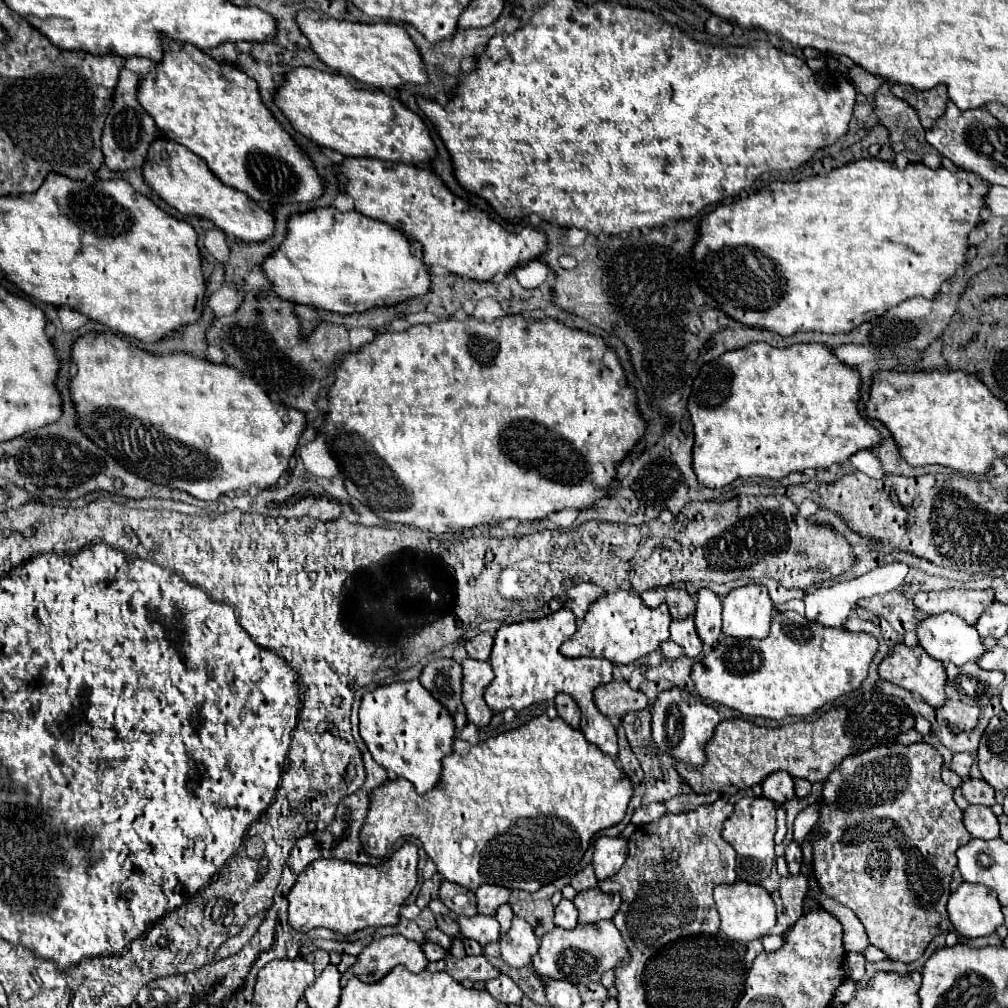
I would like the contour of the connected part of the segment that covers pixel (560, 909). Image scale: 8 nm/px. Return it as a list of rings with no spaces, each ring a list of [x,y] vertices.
[[[562,900],[558,906],[556,906],[556,914],[554,914],[554,924],[560,926],[560,928],[576,928],[578,924],[578,912],[574,908],[574,904],[570,900]]]

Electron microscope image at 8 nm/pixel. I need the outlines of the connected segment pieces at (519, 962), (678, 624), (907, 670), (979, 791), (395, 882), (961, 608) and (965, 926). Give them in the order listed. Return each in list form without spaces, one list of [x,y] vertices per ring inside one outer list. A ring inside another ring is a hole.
[[[518,916],[512,920],[512,928],[498,940],[498,944],[500,944],[500,958],[514,968],[528,966],[530,956],[536,954],[538,950],[536,934],[532,932],[530,924]]]
[[[694,618],[686,620],[672,620],[670,624],[670,640],[674,640],[678,646],[682,646],[684,654],[688,658],[698,658],[702,652],[702,642],[696,634]]]
[[[898,644],[892,648],[890,656],[880,664],[878,668],[880,678],[888,680],[904,690],[910,690],[914,694],[920,694],[922,700],[926,700],[932,708],[940,708],[946,702],[946,670],[942,666],[942,662],[936,662],[936,658],[930,658],[928,654],[924,654],[922,646],[916,648],[908,648],[906,644]]]
[[[966,778],[962,784],[962,794],[970,804],[984,804],[984,806],[994,806],[994,790],[988,786],[984,780],[976,778]]]
[[[412,842],[404,844],[398,852],[392,854],[390,860],[386,860],[386,862],[380,864],[378,868],[374,868],[374,866],[364,866],[364,864],[354,864],[354,862],[342,862],[342,860],[334,860],[334,858],[332,858],[332,860],[314,860],[310,866],[306,866],[306,870],[300,872],[296,884],[294,884],[292,890],[288,892],[288,904],[290,904],[290,906],[288,906],[288,924],[290,924],[294,930],[298,930],[298,932],[308,932],[308,930],[316,928],[316,924],[322,924],[324,928],[334,930],[334,932],[340,932],[340,934],[352,934],[352,932],[362,930],[362,928],[366,928],[366,926],[396,926],[396,924],[398,924],[398,912],[400,912],[402,904],[406,902],[406,898],[410,896],[410,892],[414,890],[414,886],[416,886],[416,882],[418,882],[416,866],[418,866],[418,848],[416,848],[416,844],[412,844]]]
[[[938,590],[938,592],[918,592],[914,604],[928,616],[940,612],[954,612],[964,622],[972,624],[978,616],[994,602],[992,590]]]
[[[962,882],[950,894],[948,914],[962,938],[988,936],[1004,922],[996,894],[982,884],[970,882]]]

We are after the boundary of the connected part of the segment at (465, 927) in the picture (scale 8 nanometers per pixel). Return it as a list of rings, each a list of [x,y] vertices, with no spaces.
[[[464,916],[460,918],[460,934],[464,938],[476,940],[480,946],[486,946],[492,940],[498,940],[500,926],[494,916]]]

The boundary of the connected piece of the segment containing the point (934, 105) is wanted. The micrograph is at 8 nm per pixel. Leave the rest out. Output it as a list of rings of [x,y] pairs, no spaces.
[[[890,84],[890,88],[898,98],[902,98],[910,106],[914,106],[914,110],[918,112],[920,122],[926,130],[940,118],[940,114],[944,114],[944,106],[948,104],[946,86],[934,86],[930,90],[912,90],[912,86]]]

